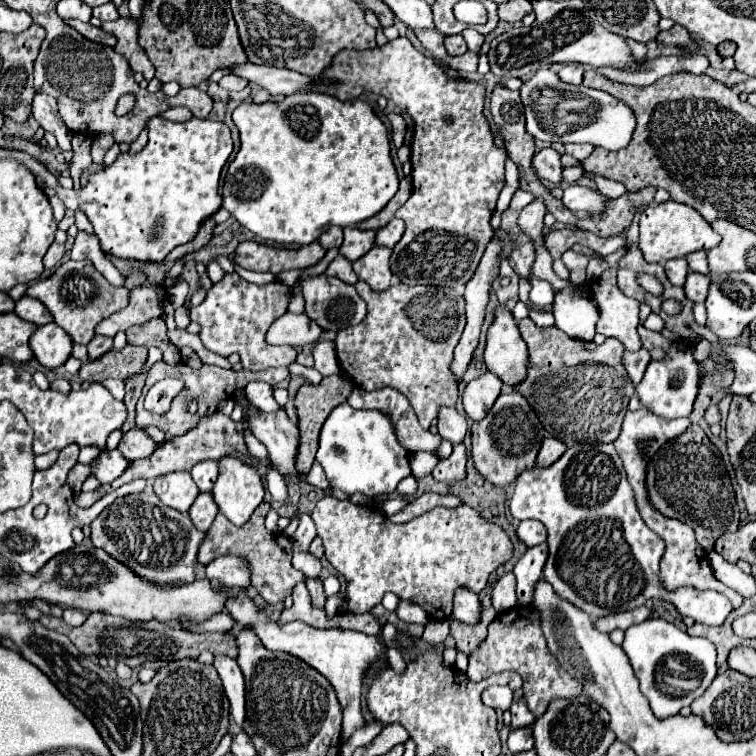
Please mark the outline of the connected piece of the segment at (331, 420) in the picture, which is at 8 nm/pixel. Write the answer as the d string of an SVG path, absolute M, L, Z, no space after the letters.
M347 402L333 408L321 428L321 440L317 450L317 462L323 466L331 486L349 492L375 498L391 494L397 484L411 474L409 452L395 440L393 424L377 410L355 410Z

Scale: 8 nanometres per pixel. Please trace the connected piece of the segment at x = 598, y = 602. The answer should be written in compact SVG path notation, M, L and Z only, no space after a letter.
M575 444L555 464L547 468L533 466L519 474L515 494L511 498L511 516L517 520L533 518L547 528L549 558L543 568L543 578L563 600L569 600L573 606L587 612L593 620L607 616L609 612L633 610L653 598L673 604L681 616L689 616L705 626L721 626L733 610L730 601L713 590L685 586L677 588L677 592L665 592L659 574L659 562L665 554L665 540L661 540L641 520L633 488L613 444Z

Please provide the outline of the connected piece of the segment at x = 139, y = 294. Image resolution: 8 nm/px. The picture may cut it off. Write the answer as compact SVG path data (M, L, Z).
M141 286L137 290L131 292L131 300L129 306L121 312L115 312L113 316L109 316L107 320L103 320L101 324L97 324L97 332L101 336L115 336L119 330L127 330L131 326L137 324L145 324L151 318L159 318L161 316L161 300L165 296L165 290L159 288L149 288L149 286Z

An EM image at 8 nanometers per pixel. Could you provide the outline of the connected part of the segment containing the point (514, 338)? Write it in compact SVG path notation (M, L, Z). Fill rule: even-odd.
M499 306L495 312L495 322L487 332L485 364L503 384L517 386L525 380L527 372L527 344L523 342L513 314Z

